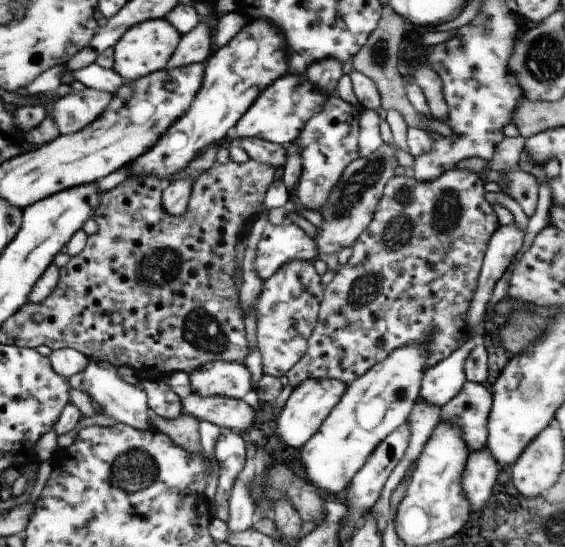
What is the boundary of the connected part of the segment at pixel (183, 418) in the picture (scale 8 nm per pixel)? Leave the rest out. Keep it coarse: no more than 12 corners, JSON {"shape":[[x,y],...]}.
{"shape":[[151,413],[152,428],[186,451],[203,454],[200,422],[182,414],[165,420]]}

